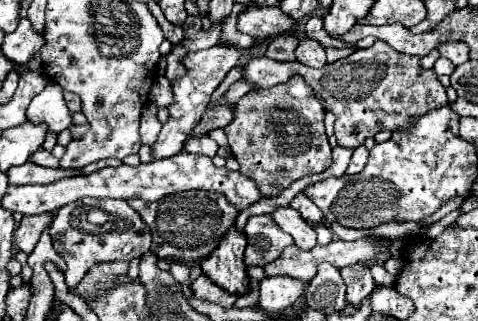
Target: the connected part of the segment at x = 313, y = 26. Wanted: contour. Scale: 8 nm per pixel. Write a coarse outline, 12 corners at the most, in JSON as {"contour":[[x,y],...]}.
{"contour":[[316,16],[306,22],[306,36],[322,46],[354,48],[357,45],[340,42],[326,34],[322,18]]}

